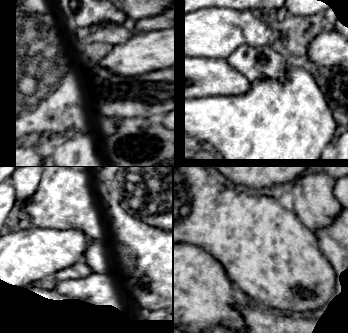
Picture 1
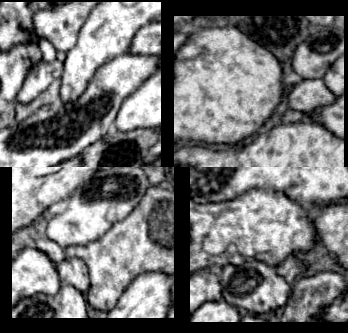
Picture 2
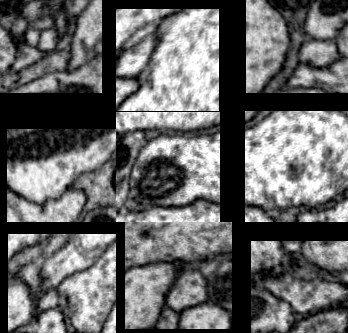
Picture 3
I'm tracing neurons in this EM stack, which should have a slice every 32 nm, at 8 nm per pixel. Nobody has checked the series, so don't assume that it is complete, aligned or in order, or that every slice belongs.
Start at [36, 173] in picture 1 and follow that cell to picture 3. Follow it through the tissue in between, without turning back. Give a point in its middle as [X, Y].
[51, 299]

